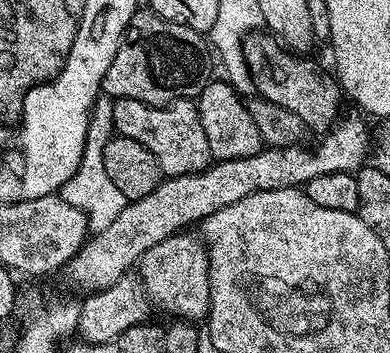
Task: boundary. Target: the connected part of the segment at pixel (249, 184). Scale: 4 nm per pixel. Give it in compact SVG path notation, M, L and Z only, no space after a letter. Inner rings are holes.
M354 114L348 119L340 118L320 138L323 140L316 145L315 151L308 145L273 147L258 151L253 157L212 162L205 170L192 175L164 178L153 193L127 202L105 229L94 232L83 243L65 268L68 281L82 293L100 291L124 278L130 272L127 270L130 267L132 270L153 245L184 229L191 229L194 223L195 226L202 224L203 220L217 213L217 209L225 209L225 205L233 205L233 201L241 201L241 197L269 189L302 188L321 173L358 172L368 158L373 135L369 127L367 131L368 120L362 114Z

